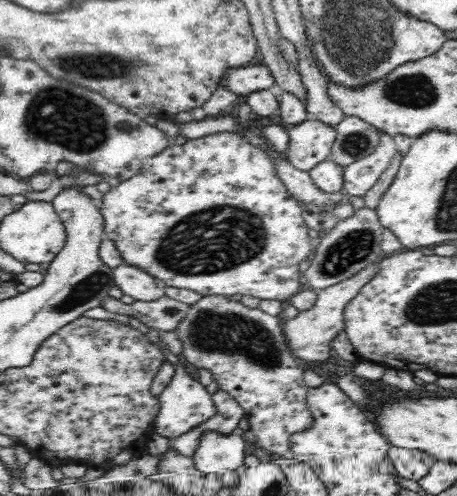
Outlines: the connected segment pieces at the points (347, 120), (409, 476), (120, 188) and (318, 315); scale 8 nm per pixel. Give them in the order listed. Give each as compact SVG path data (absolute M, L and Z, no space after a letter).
M345 116L335 126L336 138L330 159L345 167L356 159L372 154L379 141L379 132L360 117Z
M391 446L387 450L388 458L398 476L406 480L420 480L428 474L434 457L418 449L405 449Z
M218 132L208 134L196 140L187 140L182 146L169 144L162 152L144 159L138 174L125 181L120 181L116 186L103 194L99 211L102 213L104 238L112 240L119 250L123 263L144 270L144 273L159 279L166 287L188 289L204 296L216 295L230 297L235 294L252 296L261 300L277 300L288 303L292 296L301 291L300 263L312 257L313 248L310 245L308 227L302 218L302 207L297 198L294 198L287 186L278 178L275 164L271 158L254 146L245 138L235 132Z
M378 263L365 267L355 276L318 292L317 300L310 310L298 311L295 318L283 322L286 341L288 341L294 357L312 362L325 361L330 356L332 340L336 338L336 335L341 334L345 328L344 308L360 293L360 290L363 290L368 282L372 281L372 278L376 277L378 272L380 272Z

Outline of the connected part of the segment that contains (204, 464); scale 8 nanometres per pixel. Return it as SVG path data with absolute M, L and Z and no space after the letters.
M204 431L198 446L193 452L193 464L206 474L222 475L228 470L236 470L245 462L246 439L238 432L220 434L214 431Z

